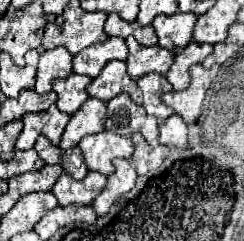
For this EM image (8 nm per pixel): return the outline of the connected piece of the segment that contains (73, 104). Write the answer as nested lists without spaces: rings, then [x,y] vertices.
[[[71,73],[67,79],[55,79],[53,91],[59,95],[57,107],[63,113],[73,115],[89,99],[87,89],[85,89],[89,83],[91,83],[91,77],[75,75],[75,73]]]

